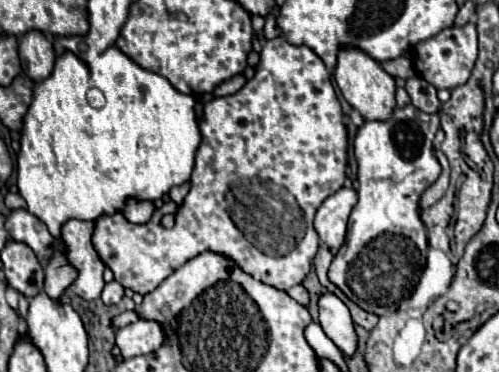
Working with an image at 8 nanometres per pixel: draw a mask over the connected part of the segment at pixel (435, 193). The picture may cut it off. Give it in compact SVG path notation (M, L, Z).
M441 149L435 151L435 157L439 159L443 171L441 171L439 179L437 179L431 187L427 187L427 189L423 191L423 195L421 195L421 203L419 203L421 209L427 209L427 207L431 207L433 203L437 203L437 201L445 195L445 191L447 191L447 187L449 187L449 173L451 173L451 169L449 169L447 157L445 157L445 153L443 153Z

